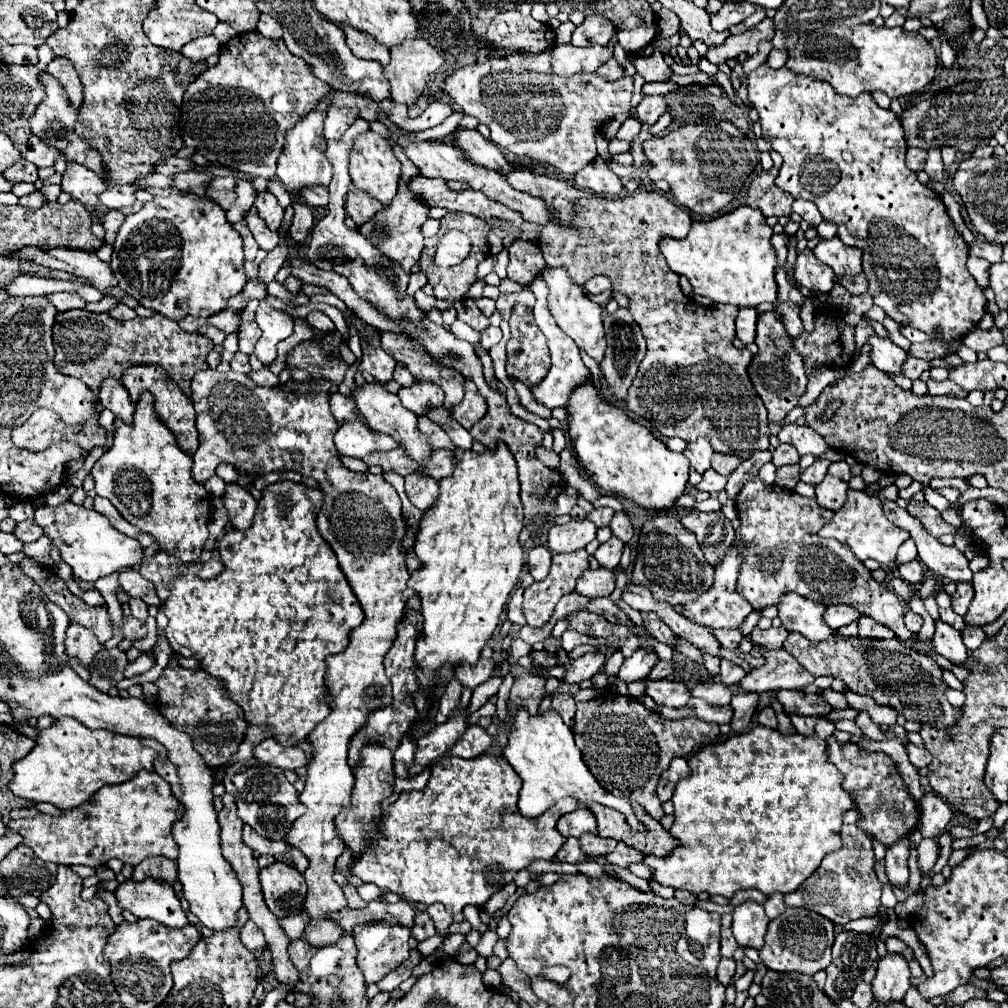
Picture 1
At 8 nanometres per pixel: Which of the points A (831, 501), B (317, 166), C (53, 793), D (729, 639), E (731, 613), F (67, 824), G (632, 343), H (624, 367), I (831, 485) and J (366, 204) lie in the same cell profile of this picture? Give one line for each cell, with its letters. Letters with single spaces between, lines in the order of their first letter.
A I
B
C
D
E
F
G H
J

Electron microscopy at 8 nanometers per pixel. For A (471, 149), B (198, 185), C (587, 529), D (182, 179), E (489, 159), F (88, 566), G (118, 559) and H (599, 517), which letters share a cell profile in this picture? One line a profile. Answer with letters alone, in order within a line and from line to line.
A E
B D
C
F G
H

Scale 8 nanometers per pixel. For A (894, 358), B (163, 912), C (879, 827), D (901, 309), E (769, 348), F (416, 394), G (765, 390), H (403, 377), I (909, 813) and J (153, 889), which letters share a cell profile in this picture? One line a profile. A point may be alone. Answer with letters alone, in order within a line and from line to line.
A
B J
C I
D
E G
F
H

